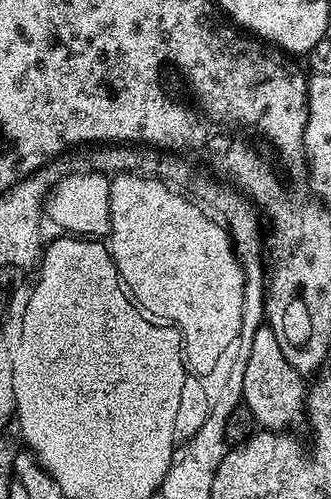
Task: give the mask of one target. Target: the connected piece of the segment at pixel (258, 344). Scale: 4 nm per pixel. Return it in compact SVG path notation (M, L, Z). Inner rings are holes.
M261 326L256 333L252 336L252 345L248 348L248 361L242 364L242 371L244 373L244 399L242 401L243 407L249 408L252 412L252 416L256 420L257 425L264 430L288 430L291 429L291 424L296 424L306 412L306 380L301 376L298 370L294 370L294 366L290 366L290 362L286 362L286 354L282 354L282 346L278 346L278 338L274 338L271 328L267 326Z

